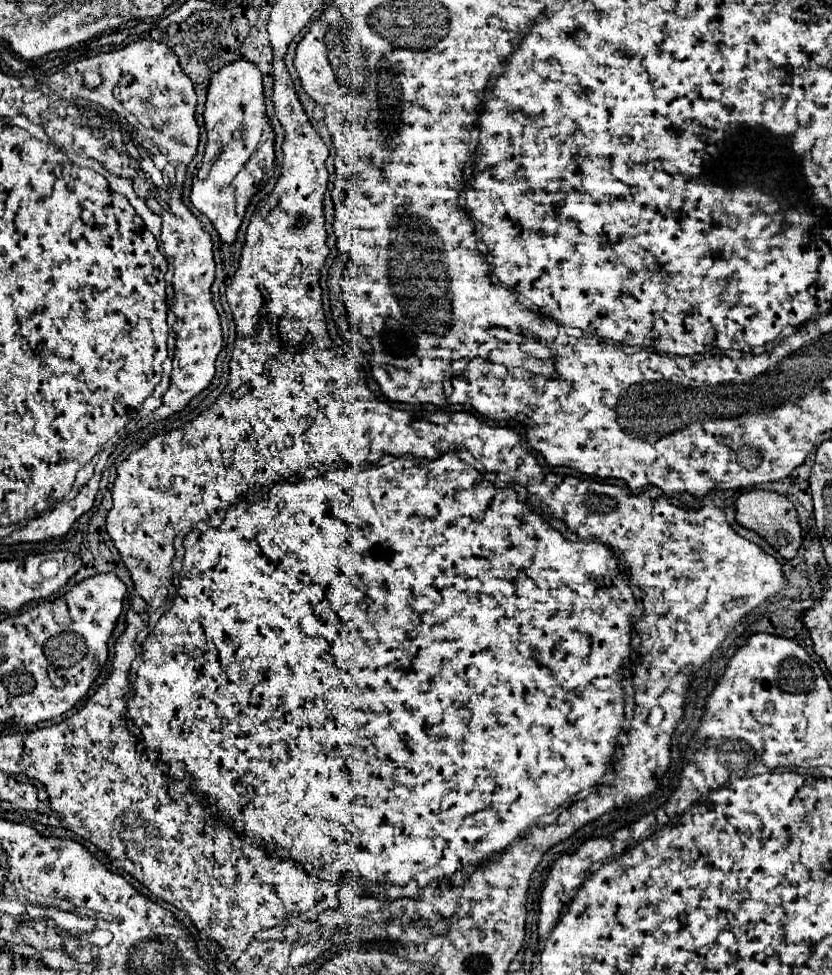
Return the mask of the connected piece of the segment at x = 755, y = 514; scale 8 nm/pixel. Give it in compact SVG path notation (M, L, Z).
M747 490L747 492L741 492L741 496L735 502L735 508L737 508L735 520L743 528L749 528L759 536L763 536L785 560L791 560L797 554L803 542L803 530L799 526L795 506L785 496L777 492L767 492L767 490Z

